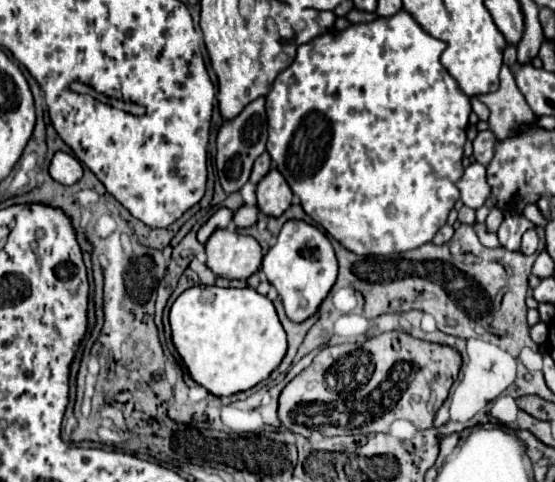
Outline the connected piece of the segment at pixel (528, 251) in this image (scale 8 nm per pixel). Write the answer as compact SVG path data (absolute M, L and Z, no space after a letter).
M526 231L524 235L522 235L522 253L524 255L532 255L532 253L536 253L536 249L538 249L538 235L536 235L536 231Z

